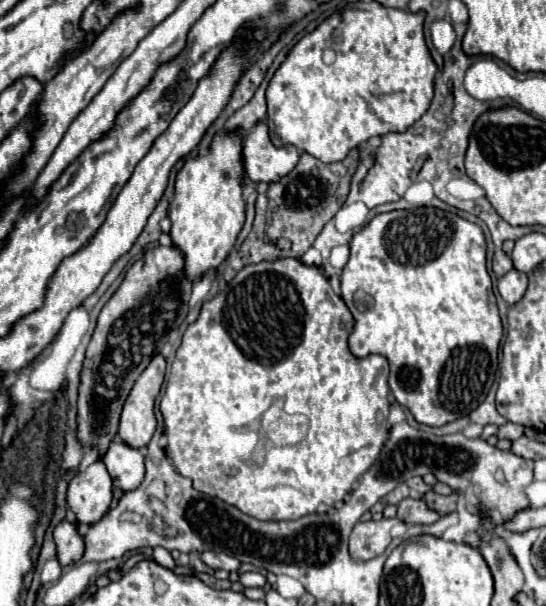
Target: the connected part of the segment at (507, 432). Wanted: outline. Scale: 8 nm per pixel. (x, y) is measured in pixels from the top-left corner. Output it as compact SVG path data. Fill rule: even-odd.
M506 423L506 425L502 425L500 427L500 431L498 431L498 439L518 439L520 435L524 433L524 427L522 425L518 425L518 423Z

